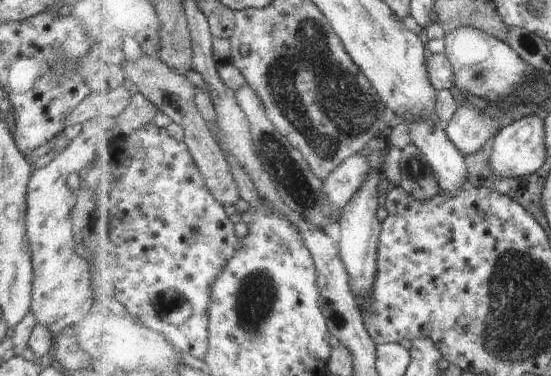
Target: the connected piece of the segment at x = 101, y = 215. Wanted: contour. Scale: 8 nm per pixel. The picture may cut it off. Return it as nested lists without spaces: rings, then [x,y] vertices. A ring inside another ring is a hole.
[[[149,123],[147,126],[136,130],[132,135],[109,138],[109,140],[107,140],[107,154],[105,159],[102,161],[100,167],[93,170],[83,181],[83,195],[85,205],[82,210],[81,225],[85,254],[90,265],[93,287],[100,291],[107,299],[111,300],[115,306],[126,315],[138,320],[146,327],[156,330],[160,332],[160,334],[164,334],[179,351],[205,360],[211,348],[209,341],[209,327],[211,324],[209,312],[212,305],[212,288],[215,288],[216,280],[220,279],[220,274],[225,272],[232,258],[240,252],[242,244],[240,244],[241,239],[237,236],[236,225],[230,220],[230,216],[228,216],[228,212],[226,212],[226,206],[216,200],[214,194],[212,194],[209,183],[207,182],[207,177],[200,171],[188,144],[185,141],[178,141],[168,132],[167,128],[160,128],[160,126],[156,126],[154,123]],[[170,289],[177,290],[178,293],[184,295],[193,309],[192,316],[180,325],[170,323],[170,320],[166,317],[166,313],[164,313],[164,308],[162,308],[164,306],[162,296]]]

